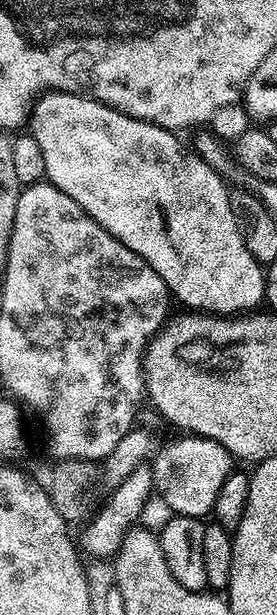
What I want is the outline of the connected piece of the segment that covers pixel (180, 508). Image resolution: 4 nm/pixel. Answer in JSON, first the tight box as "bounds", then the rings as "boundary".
{"bounds":[151,434,234,520],"boundary":[[[185,434],[184,439],[162,446],[151,460],[152,485],[155,494],[169,507],[173,516],[203,520],[213,514],[212,506],[218,491],[229,474],[234,471],[232,454],[218,441],[203,439],[200,435]]]}

